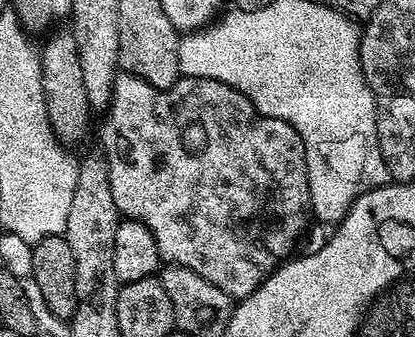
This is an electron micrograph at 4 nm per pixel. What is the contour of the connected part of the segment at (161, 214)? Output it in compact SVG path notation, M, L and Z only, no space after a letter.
M126 73L116 74L111 102L106 108L105 114L107 116L103 119L103 128L99 131L99 143L103 146L102 154L107 161L113 201L123 219L135 219L147 226L149 233L153 233L153 241L157 241L159 258L164 264L193 269L193 273L205 277L205 281L209 281L209 285L217 285L217 289L221 289L221 293L225 293L233 301L238 301L247 295L252 295L273 274L276 267L292 258L291 250L295 246L300 246L313 219L305 145L301 141L297 129L293 129L293 125L263 115L249 101L249 97L237 93L237 89L233 89L221 81L181 77L169 89L162 91L141 81L135 75Z

